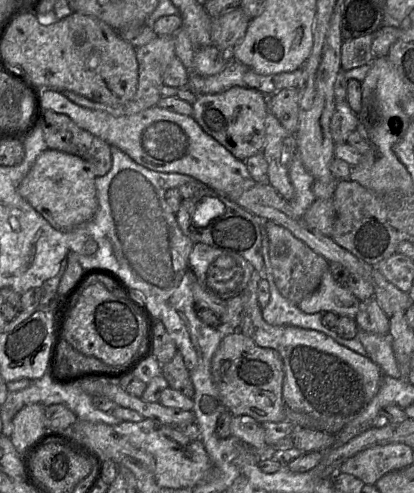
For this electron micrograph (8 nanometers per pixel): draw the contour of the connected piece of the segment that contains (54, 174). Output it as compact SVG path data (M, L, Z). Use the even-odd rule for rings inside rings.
M46 149L36 159L18 186L18 193L49 224L70 231L90 220L98 209L93 166L84 159L62 151Z

